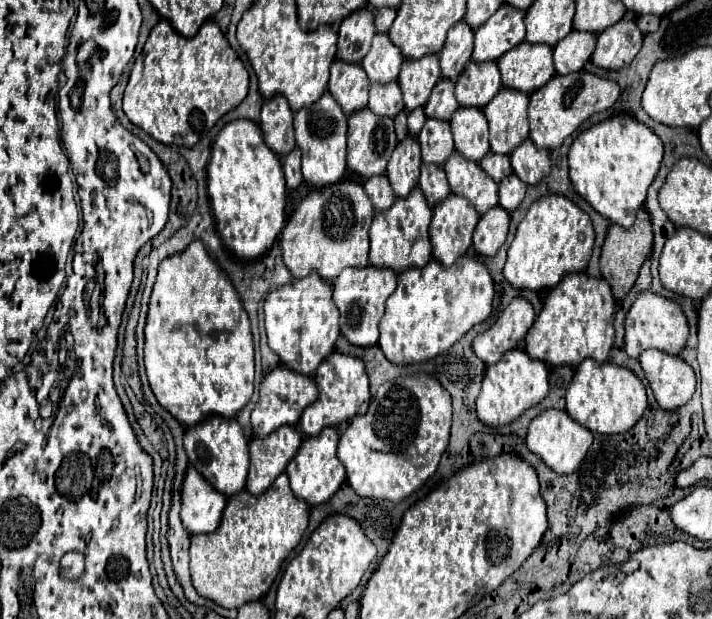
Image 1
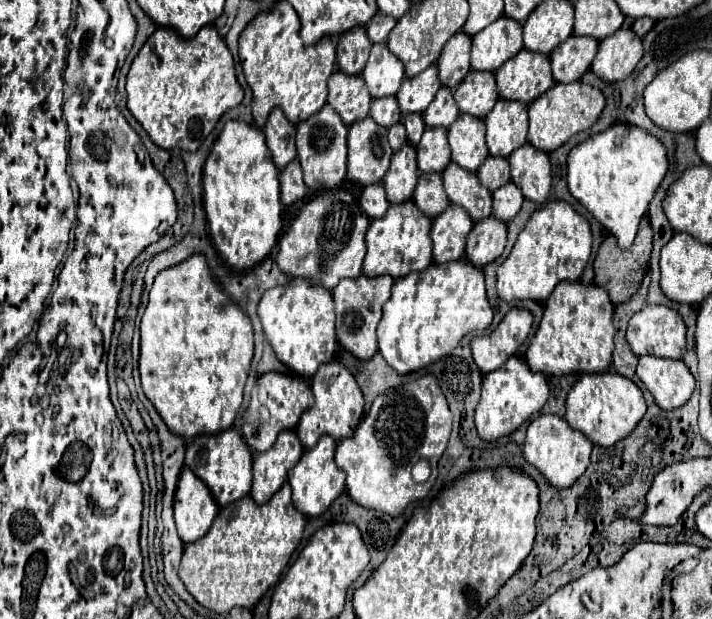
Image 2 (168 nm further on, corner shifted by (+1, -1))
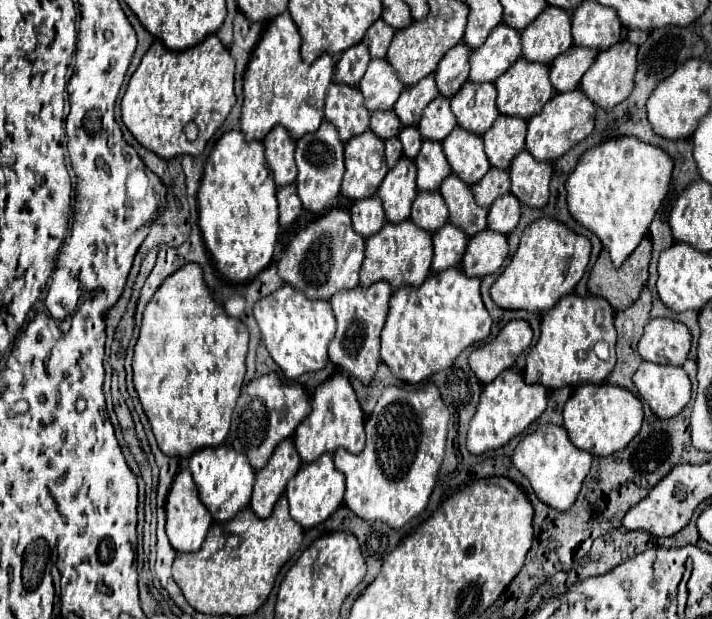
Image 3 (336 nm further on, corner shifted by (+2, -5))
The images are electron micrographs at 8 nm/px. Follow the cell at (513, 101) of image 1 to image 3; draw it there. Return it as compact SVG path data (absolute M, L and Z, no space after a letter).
M499 115L493 127L483 135L489 163L499 169L509 169L513 157L525 149L525 131L525 119Z

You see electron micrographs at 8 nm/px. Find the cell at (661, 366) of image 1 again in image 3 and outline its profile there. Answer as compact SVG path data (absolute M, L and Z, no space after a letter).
M643 361L633 375L633 383L659 419L679 415L691 399L691 381L683 367Z

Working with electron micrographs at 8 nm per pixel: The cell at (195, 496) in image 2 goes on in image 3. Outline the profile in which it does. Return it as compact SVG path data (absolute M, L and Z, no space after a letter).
M183 467L177 473L177 477L173 481L173 487L169 491L169 497L167 497L165 509L167 509L167 537L169 537L171 545L175 547L175 551L179 551L179 553L197 551L207 537L207 531L213 523L213 517L211 517L209 509L205 509L205 505L201 503L197 487L193 485L193 477L191 477L187 467Z

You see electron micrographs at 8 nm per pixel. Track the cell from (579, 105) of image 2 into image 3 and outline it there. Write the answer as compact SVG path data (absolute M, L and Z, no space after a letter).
M565 91L565 93L555 93L541 113L533 115L527 121L527 145L525 149L537 159L537 161L555 161L563 153L567 153L577 141L585 139L595 127L595 103L581 91Z

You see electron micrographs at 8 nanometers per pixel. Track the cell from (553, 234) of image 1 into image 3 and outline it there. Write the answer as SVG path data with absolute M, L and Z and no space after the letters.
M551 217L537 219L529 225L529 229L525 229L517 253L493 283L491 299L503 309L545 313L559 301L559 297L573 293L575 285L587 269L589 253L591 243L583 235L573 233L565 223Z

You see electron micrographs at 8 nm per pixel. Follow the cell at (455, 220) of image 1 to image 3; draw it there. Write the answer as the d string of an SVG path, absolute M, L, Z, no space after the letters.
M447 221L437 233L433 233L435 257L431 263L433 271L443 271L449 267L457 267L467 247L467 235L463 229L457 229L451 221Z

